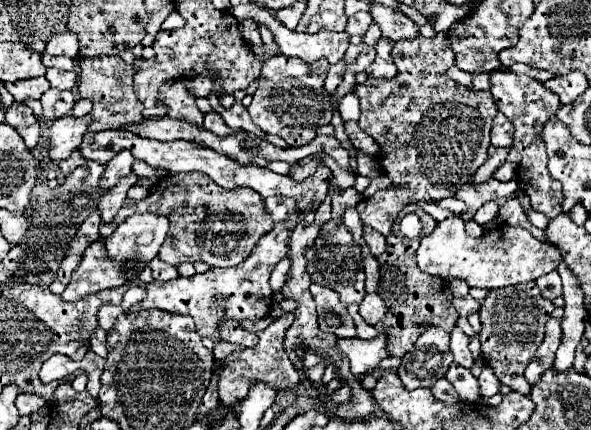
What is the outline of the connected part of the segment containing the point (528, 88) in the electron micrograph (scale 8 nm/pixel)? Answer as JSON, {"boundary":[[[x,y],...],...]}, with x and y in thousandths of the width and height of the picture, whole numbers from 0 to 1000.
{"boundary":[[[838,165],[831,170],[831,221],[844,249],[844,258],[871,291],[871,314],[868,314],[868,342],[882,356],[882,379],[878,379],[878,402],[875,402],[875,426],[888,453],[898,463],[898,481],[929,509],[942,505],[949,495],[949,435],[942,421],[932,416],[926,391],[927,360],[922,335],[915,323],[915,305],[922,281],[939,267],[949,249],[946,221],[926,212],[915,188],[905,188],[892,174],[871,174],[861,165]]]}

